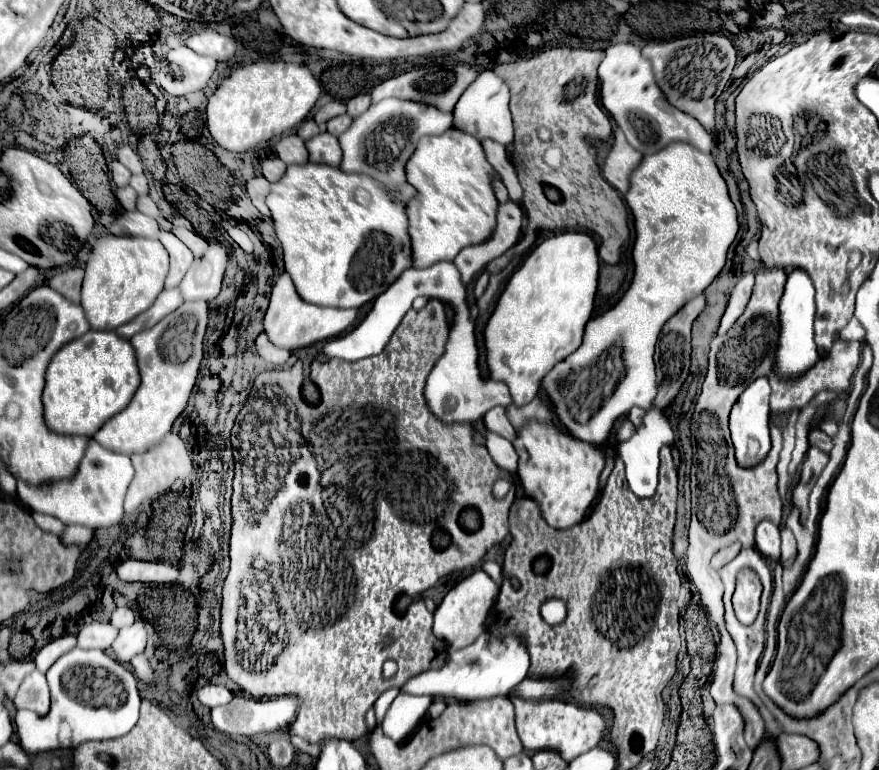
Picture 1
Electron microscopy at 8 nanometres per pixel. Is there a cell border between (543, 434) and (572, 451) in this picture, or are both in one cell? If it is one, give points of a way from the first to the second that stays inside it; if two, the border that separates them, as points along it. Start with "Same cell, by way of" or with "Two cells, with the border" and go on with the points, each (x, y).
Same cell, by way of (543, 443), (571, 460)

